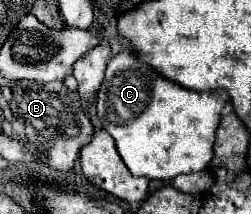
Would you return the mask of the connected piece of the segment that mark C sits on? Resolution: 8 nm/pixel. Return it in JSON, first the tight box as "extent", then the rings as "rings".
{"extent":[97,50,229,180],"rings":[[[131,50],[111,58],[105,82],[97,92],[97,116],[113,136],[117,150],[133,176],[151,180],[173,180],[179,174],[207,170],[213,158],[215,130],[221,110],[229,102],[227,90],[193,92],[173,84],[155,68],[141,62]]]}

